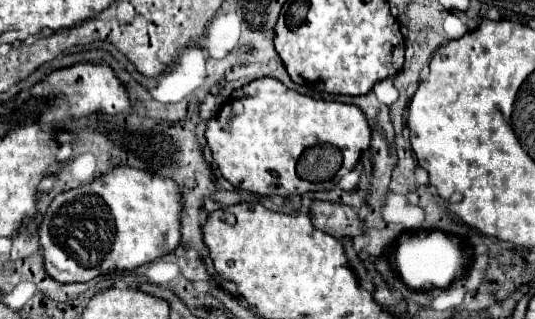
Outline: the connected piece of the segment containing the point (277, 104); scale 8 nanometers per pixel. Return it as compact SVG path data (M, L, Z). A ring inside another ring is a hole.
M261 77L231 93L231 99L219 109L217 117L207 121L205 139L213 165L235 189L267 197L275 193L291 197L303 187L295 171L297 159L315 143L331 143L341 149L343 165L333 177L333 185L351 191L351 177L357 171L359 157L369 149L371 131L355 105L313 99L287 89L273 77Z

